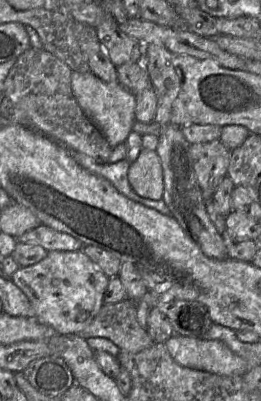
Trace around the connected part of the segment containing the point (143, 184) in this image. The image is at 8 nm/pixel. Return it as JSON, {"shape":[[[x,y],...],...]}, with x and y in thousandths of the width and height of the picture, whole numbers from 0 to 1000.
{"shape":[[[548,367],[525,397],[502,406],[487,439],[498,464],[529,489],[621,499],[625,421],[594,374]]]}

